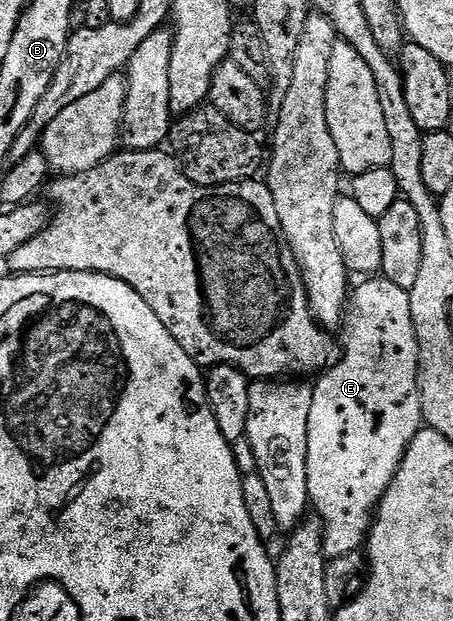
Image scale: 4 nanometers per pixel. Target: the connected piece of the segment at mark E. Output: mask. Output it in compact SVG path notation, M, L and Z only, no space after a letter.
M374 275L369 279L359 281L362 282L359 285L357 282L353 286L352 296L348 301L348 325L350 321L350 334L346 337L346 354L334 366L331 364L317 378L317 380L319 379L318 382L313 382L314 394L312 395L312 407L310 412L308 412L307 495L312 502L313 512L322 523L322 546L324 547L327 558L356 553L365 546L370 526L374 523L374 514L378 505L382 502L384 494L390 490L392 479L404 459L406 448L409 447L411 439L418 434L418 430L423 428L424 425L422 408L420 407L420 395L418 394L418 362L420 360L420 350L418 347L416 327L412 323L410 294L407 290L396 287L396 283L392 283L387 277L381 275Z

